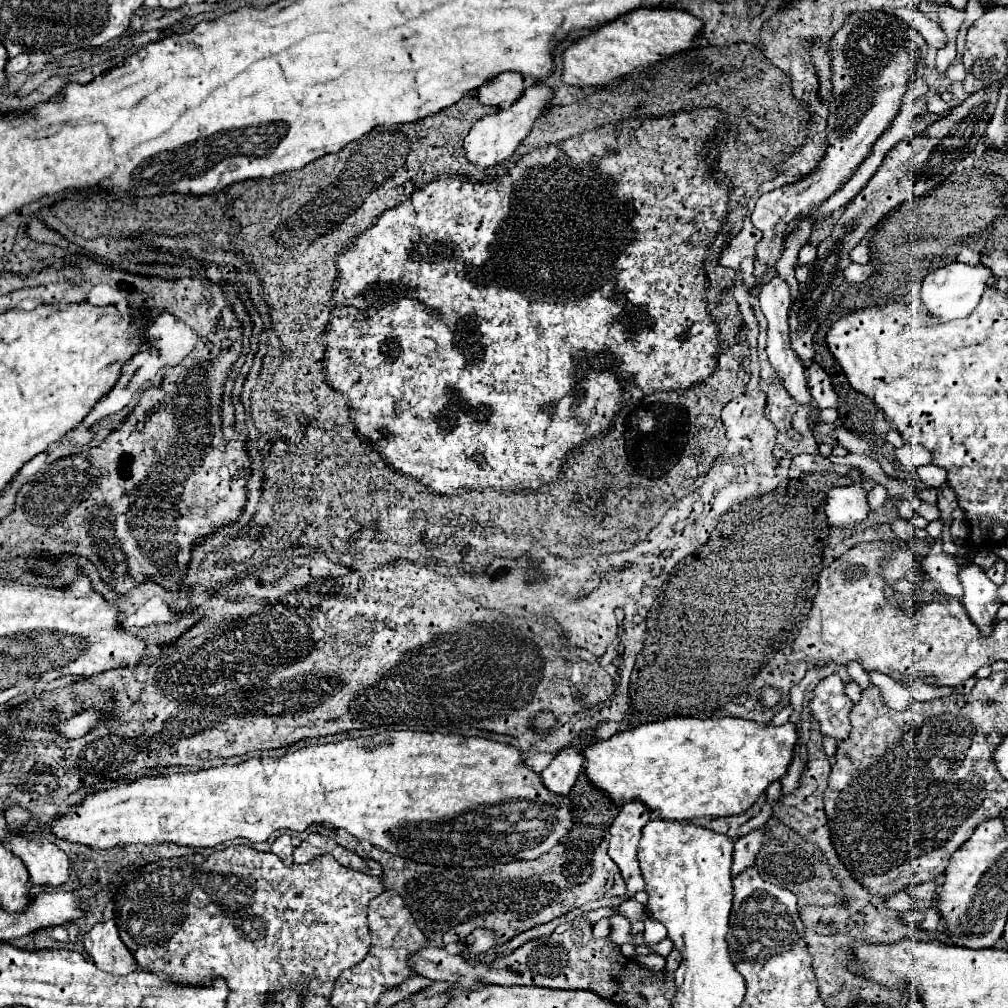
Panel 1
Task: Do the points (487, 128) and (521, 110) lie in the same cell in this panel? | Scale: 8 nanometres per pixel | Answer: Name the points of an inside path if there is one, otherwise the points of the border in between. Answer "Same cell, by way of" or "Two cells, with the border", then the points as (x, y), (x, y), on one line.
Same cell, by way of (513, 126), (516, 112)

